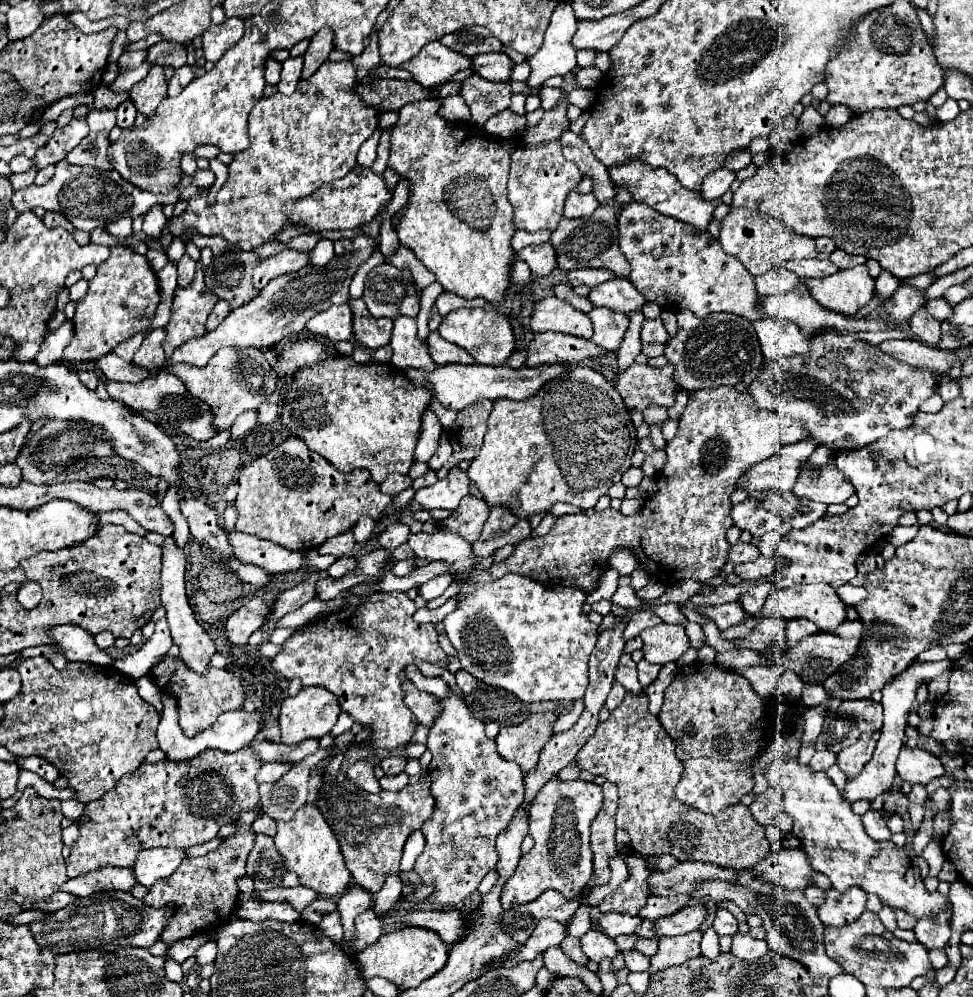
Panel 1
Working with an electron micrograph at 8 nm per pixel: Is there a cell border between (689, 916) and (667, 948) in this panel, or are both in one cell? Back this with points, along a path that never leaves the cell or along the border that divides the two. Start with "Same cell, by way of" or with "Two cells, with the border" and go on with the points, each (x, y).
Two cells, with the border (660, 937), (675, 937), (678, 935), (685, 935), (686, 933), (692, 931), (700, 930)

